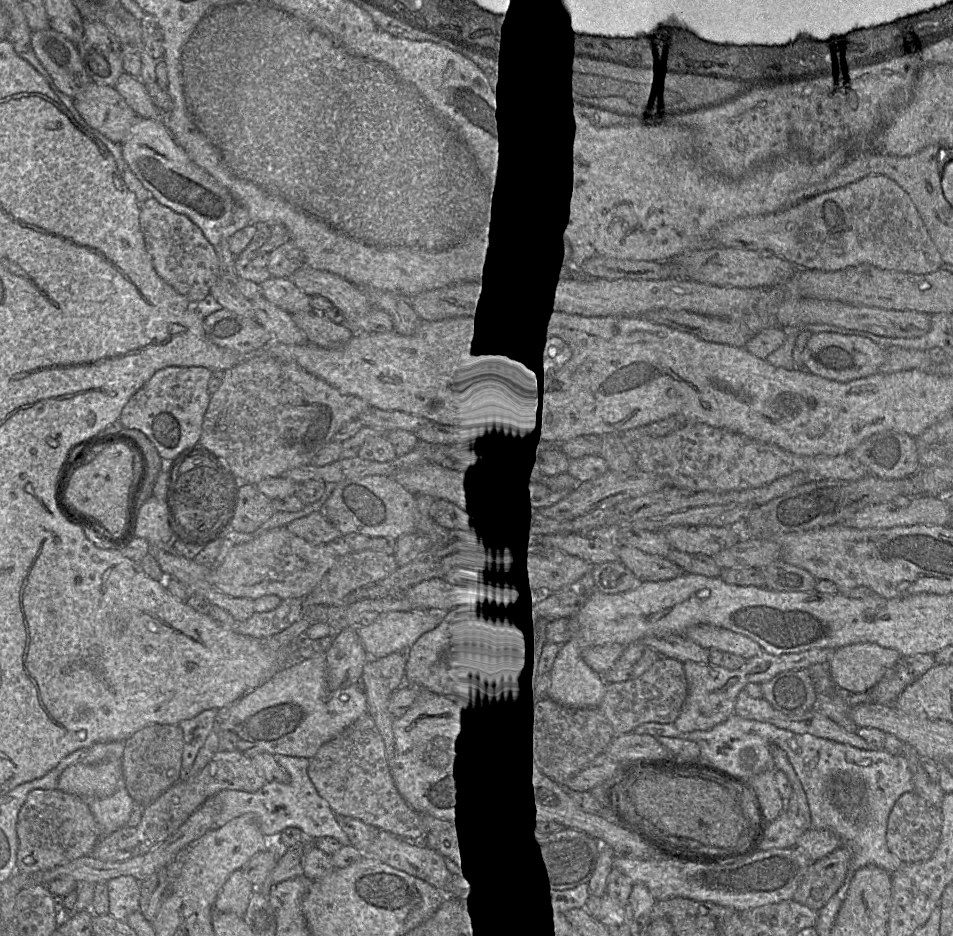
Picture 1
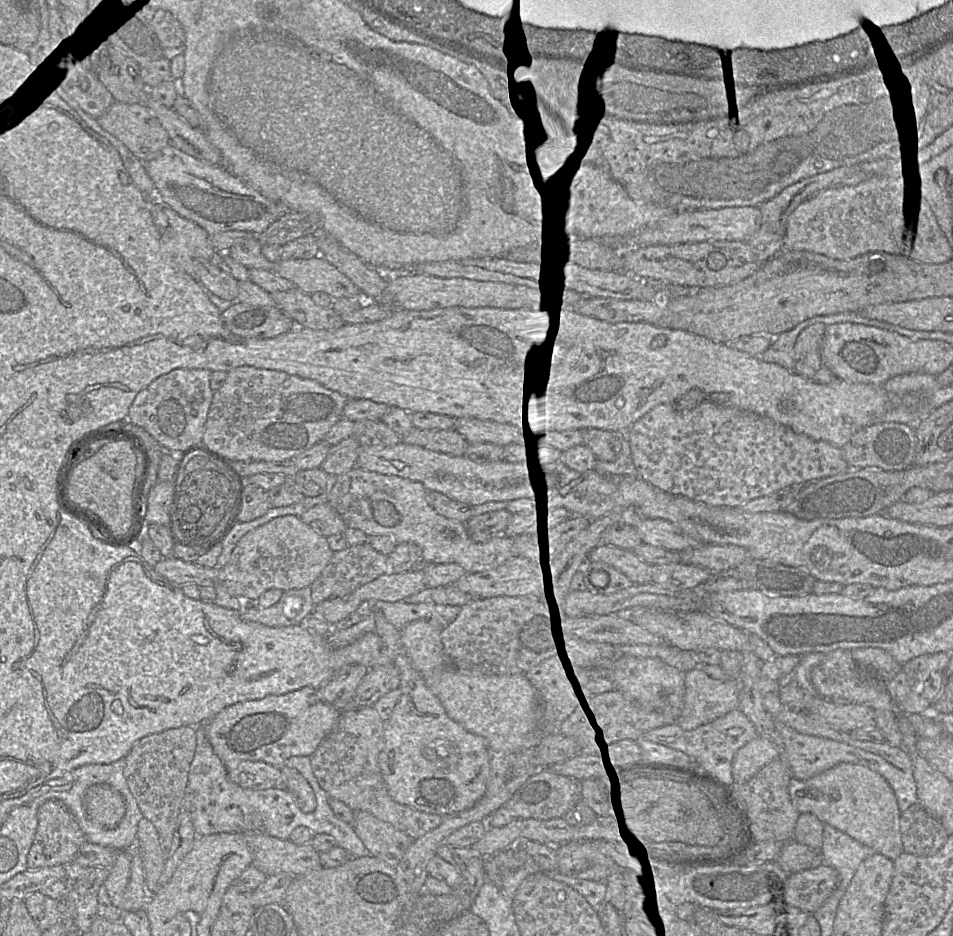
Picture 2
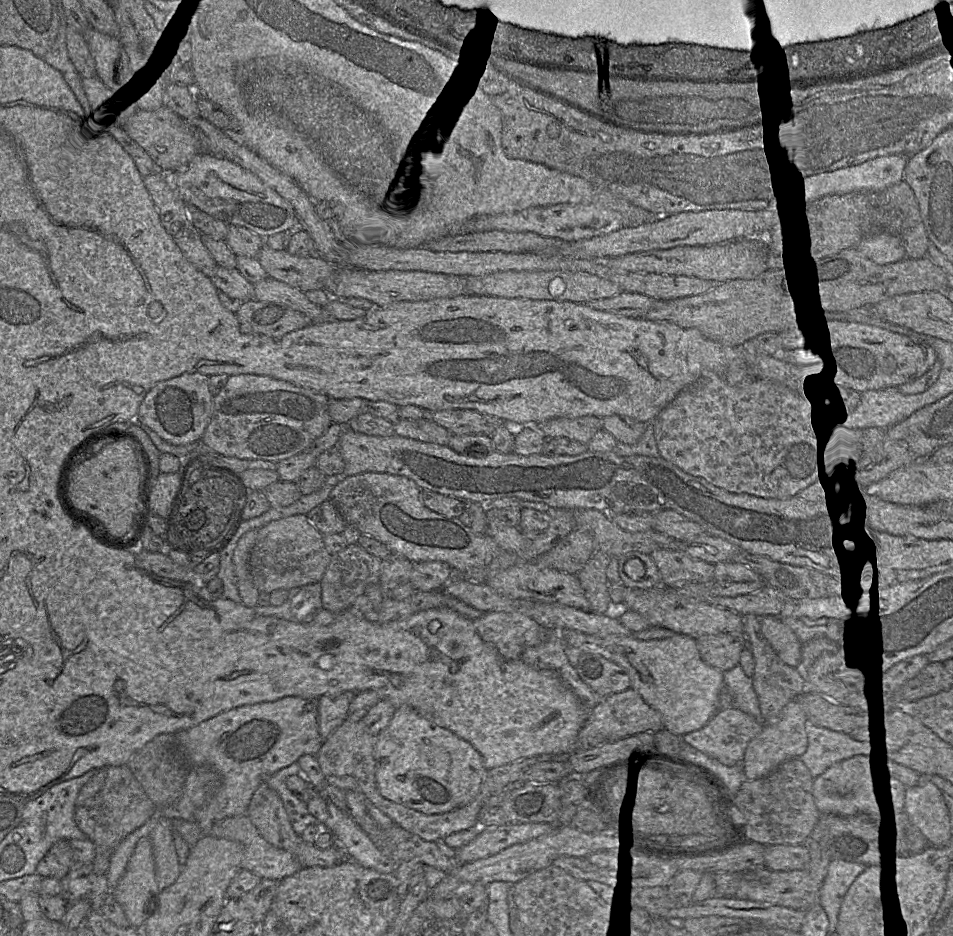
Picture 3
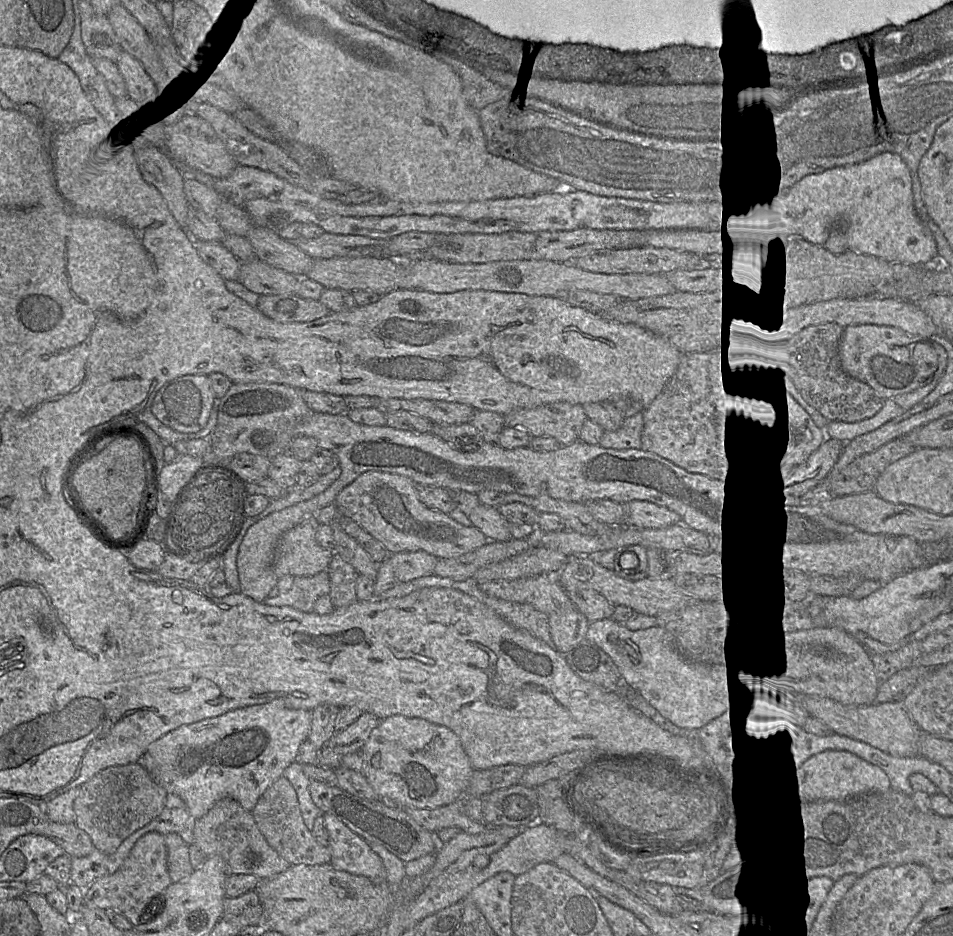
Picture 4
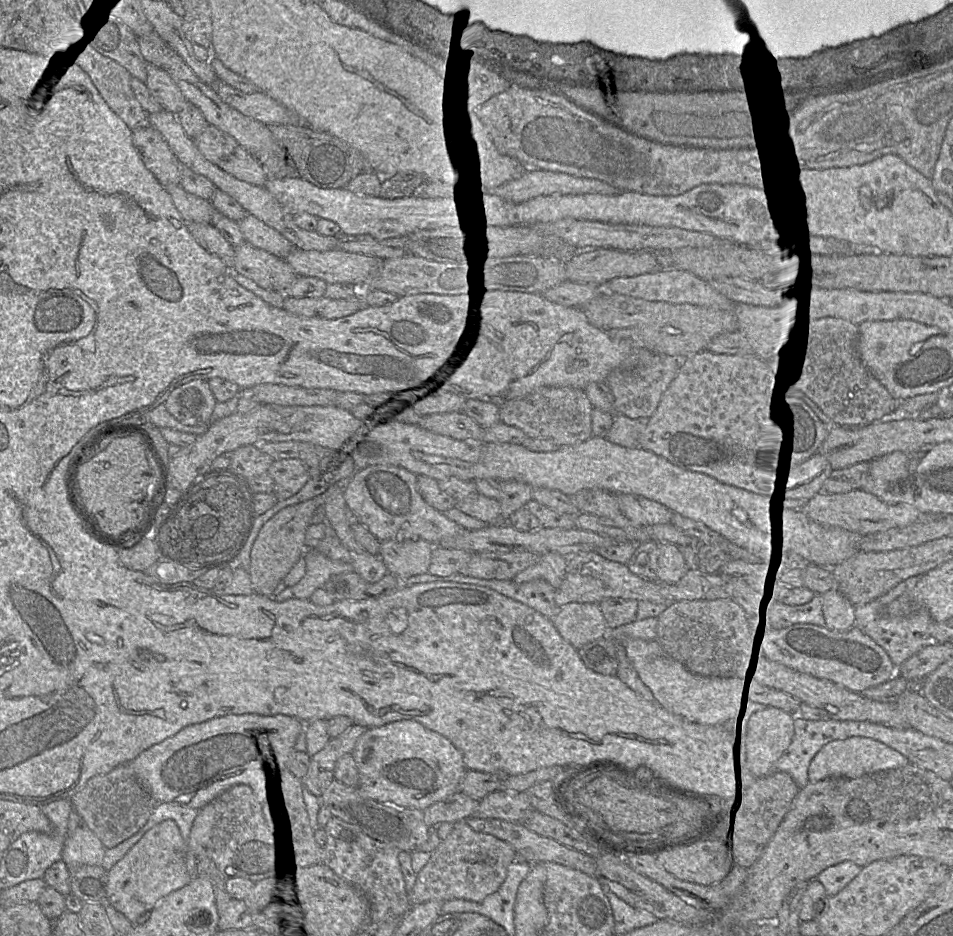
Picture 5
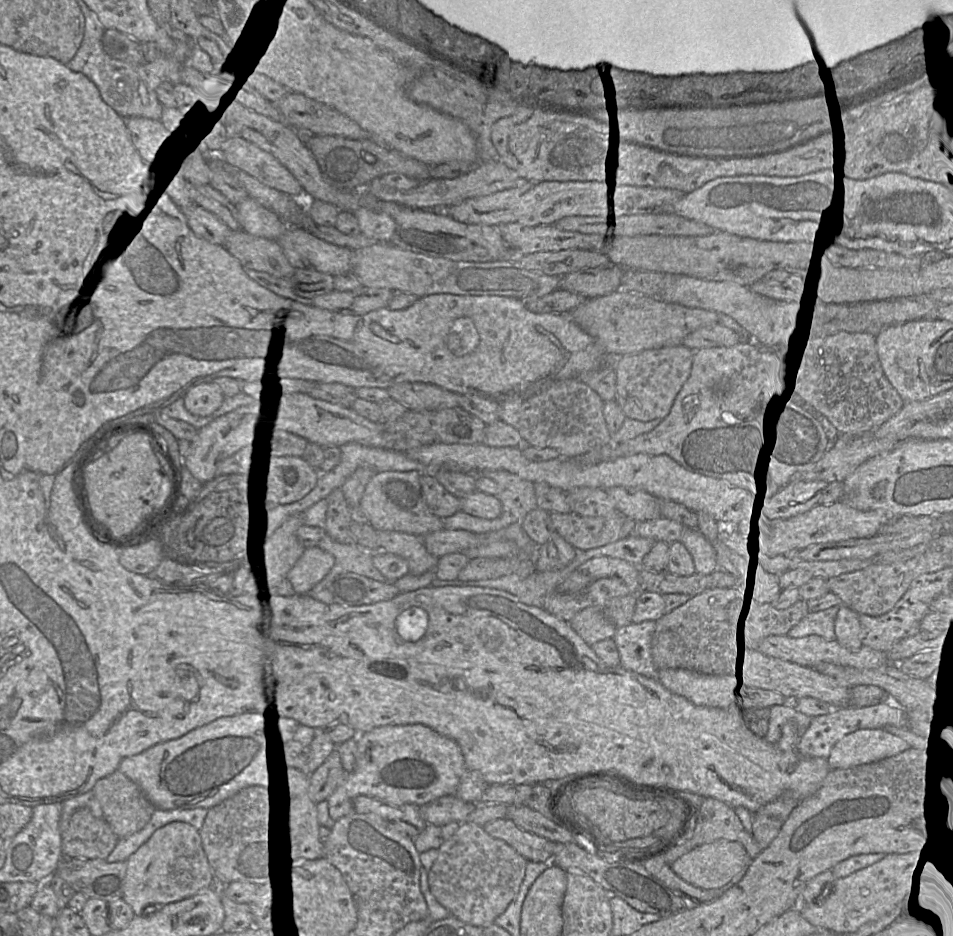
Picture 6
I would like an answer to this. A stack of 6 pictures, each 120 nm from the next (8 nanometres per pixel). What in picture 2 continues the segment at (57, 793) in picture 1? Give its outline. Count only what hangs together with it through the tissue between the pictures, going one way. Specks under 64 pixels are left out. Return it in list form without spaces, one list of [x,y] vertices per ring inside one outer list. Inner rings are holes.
[[[48,800],[38,811],[38,826],[27,855],[28,869],[35,870],[74,861],[80,846],[85,842],[85,835],[69,809],[58,800]]]

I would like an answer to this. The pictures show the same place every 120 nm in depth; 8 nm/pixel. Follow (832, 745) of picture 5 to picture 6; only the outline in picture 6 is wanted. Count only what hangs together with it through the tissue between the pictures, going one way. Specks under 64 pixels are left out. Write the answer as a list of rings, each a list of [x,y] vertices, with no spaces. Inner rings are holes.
[[[859,729],[832,748],[827,761],[831,770],[881,762],[908,750],[909,744],[884,729]]]

